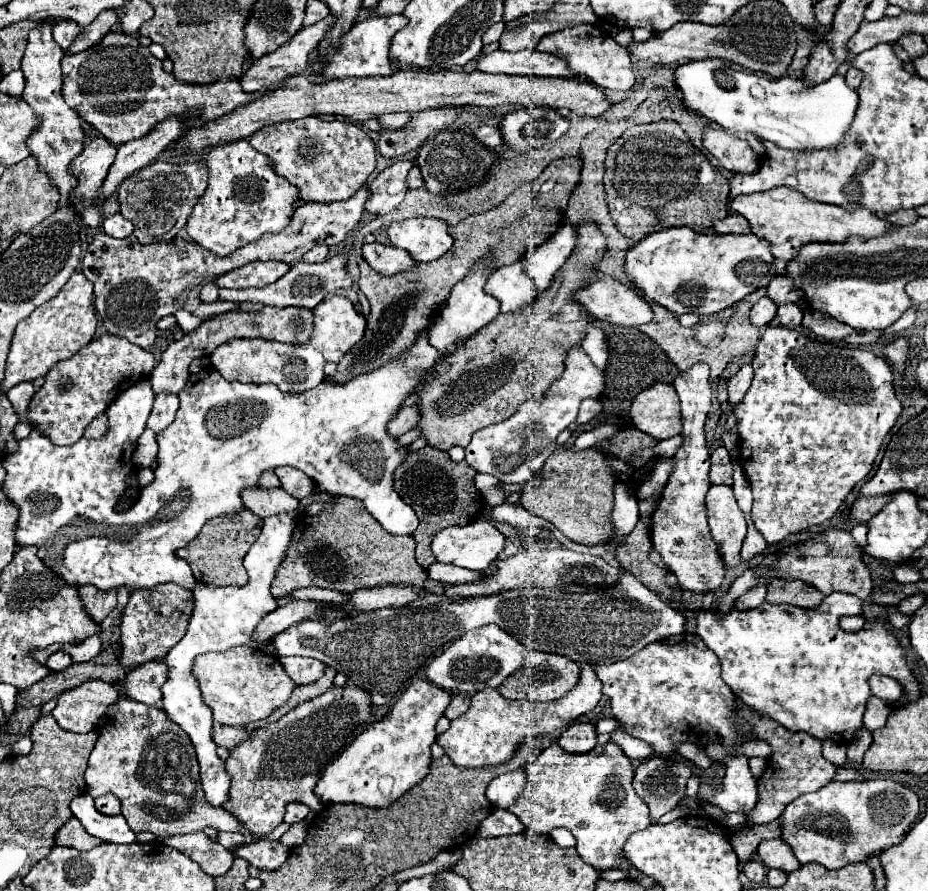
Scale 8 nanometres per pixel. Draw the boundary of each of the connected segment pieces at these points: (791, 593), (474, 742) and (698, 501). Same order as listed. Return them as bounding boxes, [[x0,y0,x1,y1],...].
[[767,579,823,609],[437,665,601,767],[651,365,725,591]]

